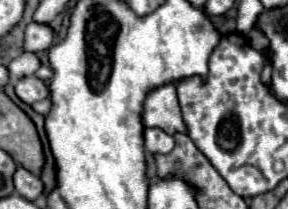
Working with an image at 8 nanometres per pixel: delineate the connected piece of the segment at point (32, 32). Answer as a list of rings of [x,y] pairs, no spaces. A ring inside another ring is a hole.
[[[28,24],[24,34],[24,50],[26,52],[40,52],[50,48],[52,44],[52,30],[44,24]]]

